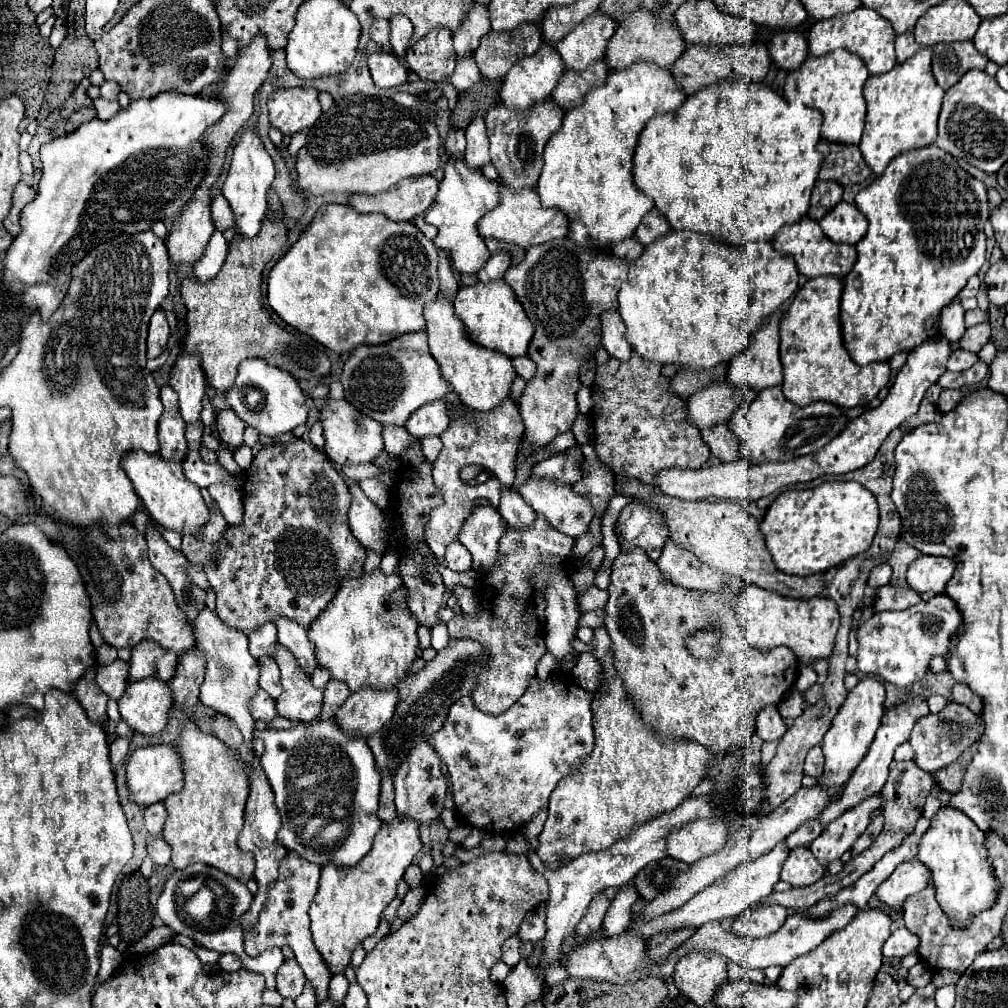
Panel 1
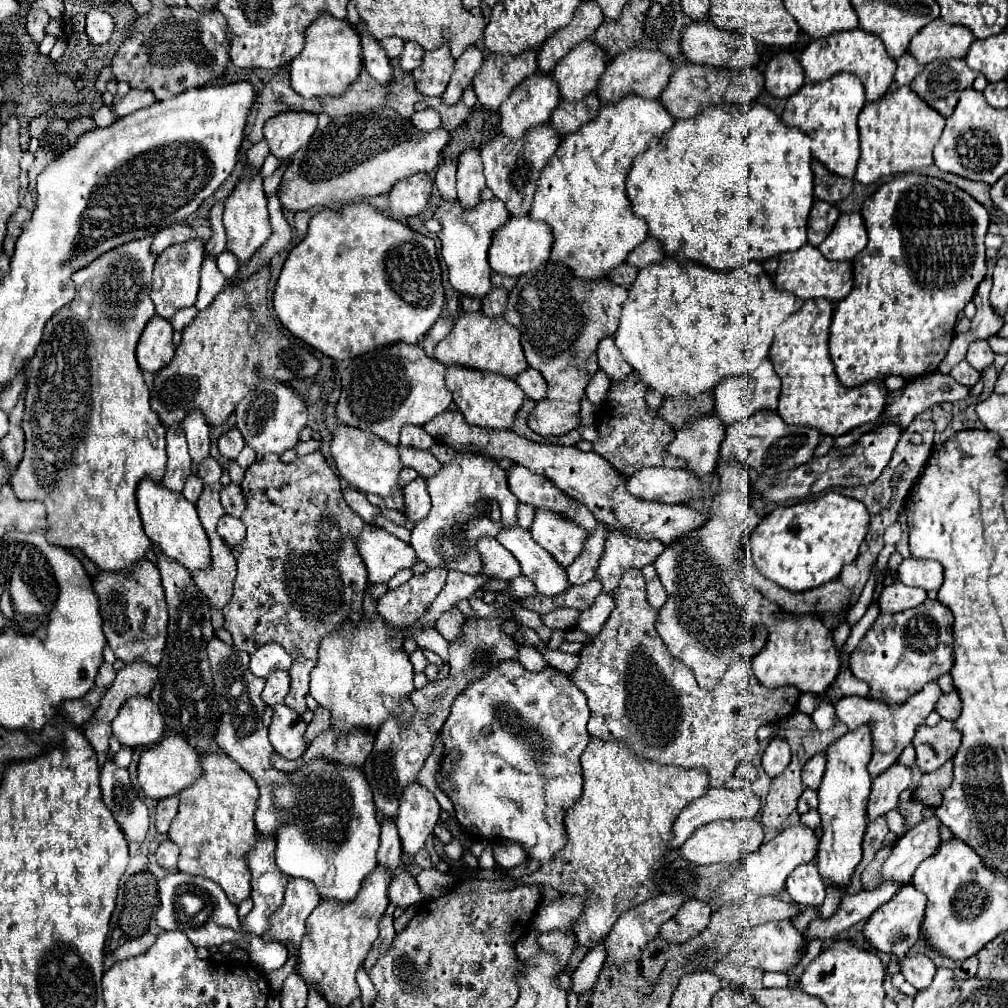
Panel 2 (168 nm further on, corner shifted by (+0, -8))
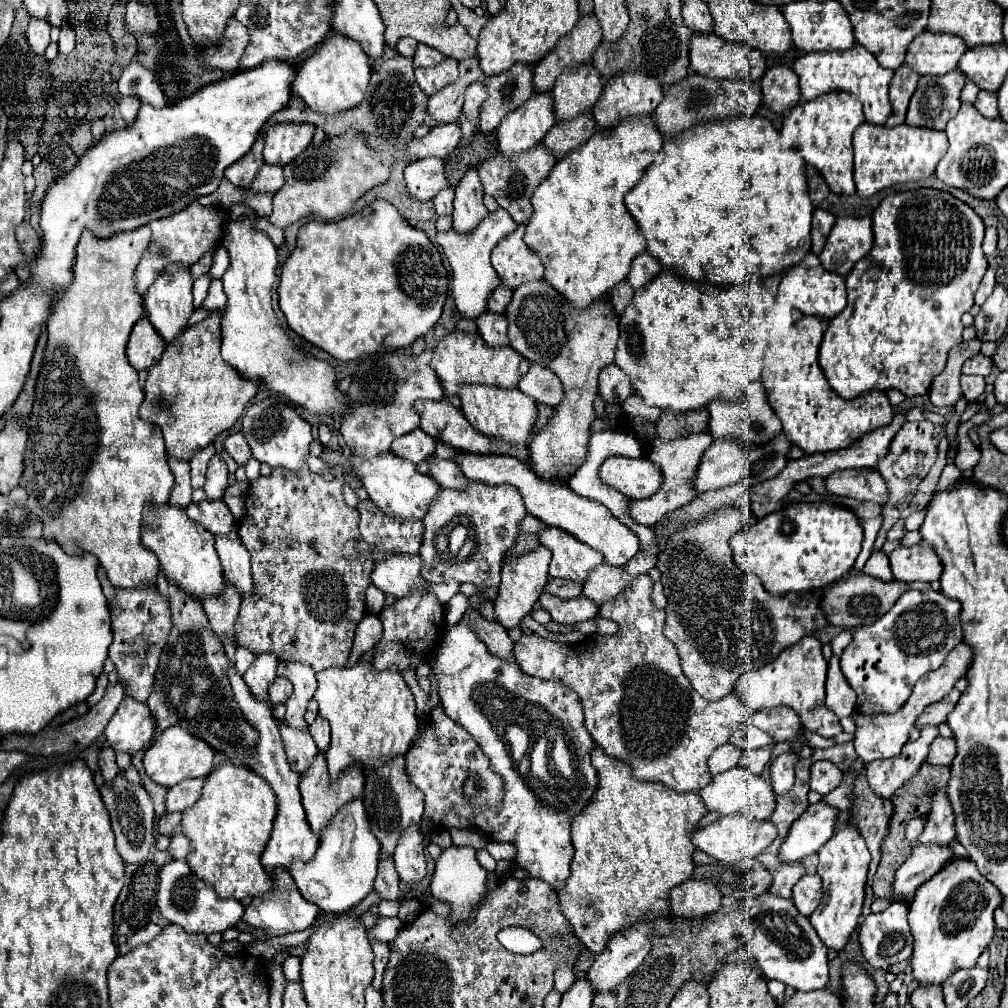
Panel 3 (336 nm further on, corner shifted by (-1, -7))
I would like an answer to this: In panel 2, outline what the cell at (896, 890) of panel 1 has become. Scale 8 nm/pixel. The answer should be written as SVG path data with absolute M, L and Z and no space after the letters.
M902 885L898 895L884 903L882 907L878 907L872 917L868 919L868 923L864 923L864 937L866 941L870 941L870 945L882 953L890 953L894 957L904 957L908 955L908 951L912 949L912 945L918 941L920 937L920 925L924 919L924 907L926 907L926 897L924 893L916 891L914 885Z

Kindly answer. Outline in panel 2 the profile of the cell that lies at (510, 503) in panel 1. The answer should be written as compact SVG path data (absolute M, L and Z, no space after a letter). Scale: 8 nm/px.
M520 525L502 529L498 535L498 541L520 561L522 575L530 577L538 589L540 595L554 597L558 593L564 593L570 583L566 579L566 569L556 565L550 553L546 553L528 531L520 529Z

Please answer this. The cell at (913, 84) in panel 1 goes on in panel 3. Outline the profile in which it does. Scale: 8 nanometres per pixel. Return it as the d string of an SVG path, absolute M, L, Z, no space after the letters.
M863 122L853 134L853 150L855 150L855 184L857 194L863 198L873 196L877 190L927 178L935 172L937 162L947 152L947 136L945 130L917 128L911 124L899 124L895 128L879 126Z

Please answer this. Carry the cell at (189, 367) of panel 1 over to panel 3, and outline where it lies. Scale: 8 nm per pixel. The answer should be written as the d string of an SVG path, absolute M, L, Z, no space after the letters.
M205 446L201 450L195 450L193 452L193 458L191 458L191 480L193 480L193 488L203 488L203 482L205 482L205 470L207 470L207 464L209 460L213 458L215 454L215 448L213 446Z

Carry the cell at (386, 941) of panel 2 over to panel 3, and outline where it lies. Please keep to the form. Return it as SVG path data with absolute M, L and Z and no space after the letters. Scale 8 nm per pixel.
M373 940L371 946L373 946L373 952L375 952L375 978L373 978L373 986L379 990L381 988L383 970L387 966L387 958L389 958L389 944Z

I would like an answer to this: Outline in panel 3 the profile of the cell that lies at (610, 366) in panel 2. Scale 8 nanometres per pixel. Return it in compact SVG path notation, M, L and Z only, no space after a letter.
M609 364L601 370L599 394L603 396L605 404L623 404L623 400L631 396L631 382L617 364Z

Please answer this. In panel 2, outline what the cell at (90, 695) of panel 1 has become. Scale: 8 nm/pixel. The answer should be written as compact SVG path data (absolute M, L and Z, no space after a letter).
M92 721L92 725L88 725L84 729L84 735L86 735L86 739L90 741L90 745L96 753L108 753L108 739L112 737L110 723Z

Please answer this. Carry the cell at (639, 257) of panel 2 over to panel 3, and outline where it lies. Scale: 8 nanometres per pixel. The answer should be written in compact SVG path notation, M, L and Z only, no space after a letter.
M641 252L633 264L631 264L631 272L627 274L627 280L633 288L643 288L653 276L657 276L657 272L661 272L661 262L657 258L653 258L649 252Z

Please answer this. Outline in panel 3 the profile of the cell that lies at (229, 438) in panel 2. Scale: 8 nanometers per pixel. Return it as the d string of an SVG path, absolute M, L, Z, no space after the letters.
M231 434L231 436L225 440L225 450L227 450L227 454L229 454L239 466L243 466L243 464L249 460L249 456L251 456L249 446L247 446L243 434Z

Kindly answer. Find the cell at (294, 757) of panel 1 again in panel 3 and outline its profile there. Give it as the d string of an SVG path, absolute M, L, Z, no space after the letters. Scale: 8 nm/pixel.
M359 798L337 810L337 814L329 820L327 828L321 832L315 856L309 862L293 860L293 864L289 866L289 874L293 876L305 900L323 908L321 912L343 914L357 906L373 890L379 854L381 844L377 844L377 838L369 828L365 806Z

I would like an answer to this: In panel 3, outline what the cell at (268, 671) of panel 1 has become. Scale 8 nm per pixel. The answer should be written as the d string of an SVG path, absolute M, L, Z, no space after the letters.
M277 676L275 682L269 686L269 702L271 704L279 704L279 702L287 702L287 698L293 692L293 684L289 684L287 678Z

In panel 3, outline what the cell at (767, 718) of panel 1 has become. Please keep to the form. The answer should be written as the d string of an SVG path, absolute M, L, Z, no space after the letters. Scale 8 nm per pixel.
M789 750L785 754L779 754L771 762L769 774L771 774L771 786L773 786L773 792L775 794L787 792L793 786L793 780L795 780L793 768L795 768L795 762L797 760L799 760L799 754L795 754L793 750Z

